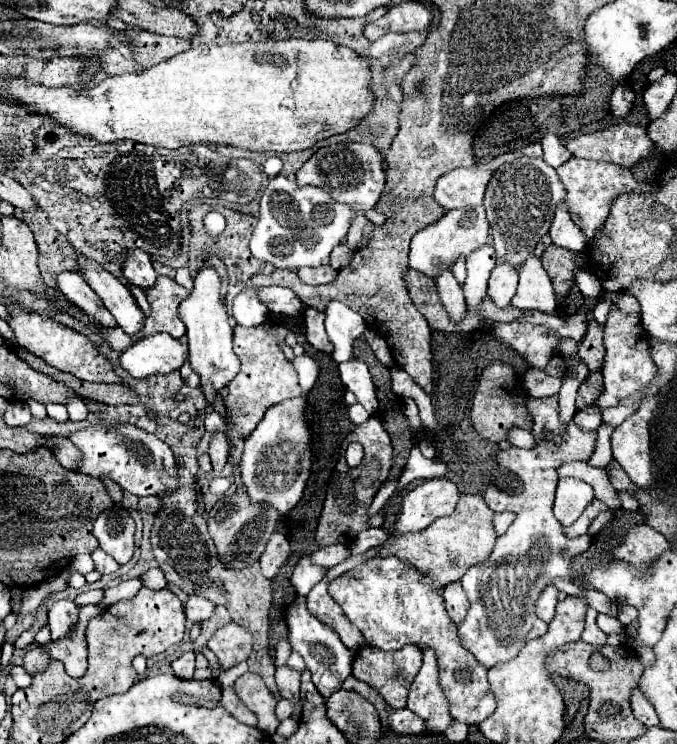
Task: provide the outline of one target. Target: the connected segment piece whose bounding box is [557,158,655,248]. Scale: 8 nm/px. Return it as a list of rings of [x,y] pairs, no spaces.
[[[571,158],[569,162],[565,162],[563,166],[557,168],[557,174],[563,182],[563,186],[567,188],[567,196],[565,196],[565,206],[569,210],[569,214],[573,216],[575,224],[581,228],[581,232],[585,234],[587,246],[595,248],[597,246],[597,238],[601,238],[603,234],[603,222],[609,214],[609,202],[623,194],[623,192],[639,192],[639,190],[651,190],[655,184],[639,184],[635,182],[635,178],[631,176],[629,168],[623,166],[615,166],[611,162],[595,162],[595,160],[585,160],[585,158]]]

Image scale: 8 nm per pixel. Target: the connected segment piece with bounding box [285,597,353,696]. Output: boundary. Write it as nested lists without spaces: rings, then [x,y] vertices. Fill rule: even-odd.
[[[298,597],[289,606],[286,613],[285,621],[287,621],[287,628],[289,628],[289,640],[291,640],[293,652],[303,656],[307,670],[313,674],[313,684],[317,686],[321,696],[329,696],[331,692],[341,688],[343,680],[351,674],[353,652],[343,646],[343,642],[339,640],[339,636],[331,628],[323,626],[315,616],[309,614],[305,597]]]

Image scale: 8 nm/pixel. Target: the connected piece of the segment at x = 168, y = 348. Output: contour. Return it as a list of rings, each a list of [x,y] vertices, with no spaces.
[[[153,334],[133,342],[119,356],[119,364],[133,378],[167,374],[179,370],[187,358],[187,346],[181,346],[167,334]]]

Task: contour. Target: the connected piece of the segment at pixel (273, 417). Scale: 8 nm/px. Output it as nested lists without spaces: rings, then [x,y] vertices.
[[[307,392],[299,400],[275,404],[275,408],[269,408],[259,426],[247,436],[245,450],[239,460],[239,470],[251,504],[269,504],[285,514],[301,500],[305,482],[311,472],[311,434],[303,418],[305,406]]]

